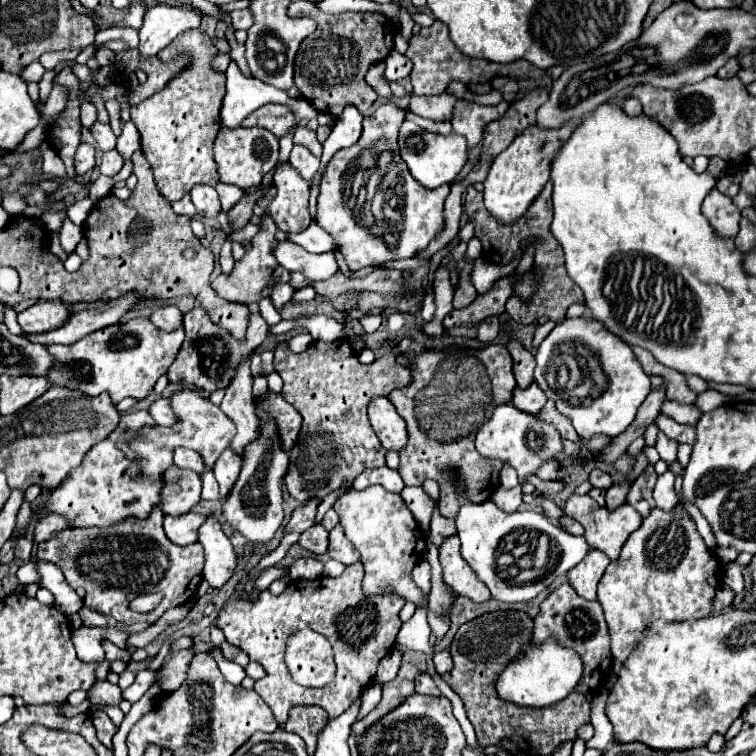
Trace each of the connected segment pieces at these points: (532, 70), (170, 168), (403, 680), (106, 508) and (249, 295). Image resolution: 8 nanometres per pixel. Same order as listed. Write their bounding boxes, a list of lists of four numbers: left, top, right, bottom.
[[405,21,543,95],[131,29,225,201],[355,661,417,741],[43,439,163,527],[211,211,277,303]]

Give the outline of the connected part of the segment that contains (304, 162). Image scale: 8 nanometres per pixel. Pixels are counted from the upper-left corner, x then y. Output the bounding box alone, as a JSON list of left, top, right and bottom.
[289,145,319,185]

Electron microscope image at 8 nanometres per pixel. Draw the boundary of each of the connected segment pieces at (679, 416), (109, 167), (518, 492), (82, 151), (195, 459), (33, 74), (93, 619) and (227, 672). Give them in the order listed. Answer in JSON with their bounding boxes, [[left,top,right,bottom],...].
[[661,401,701,425],[99,149,123,177],[491,483,523,511],[75,143,95,175],[173,447,205,475],[21,61,45,83],[79,607,107,625],[209,645,245,685]]

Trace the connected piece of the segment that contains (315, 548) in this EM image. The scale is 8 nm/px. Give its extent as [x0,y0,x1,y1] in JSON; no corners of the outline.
[299,525,329,555]

